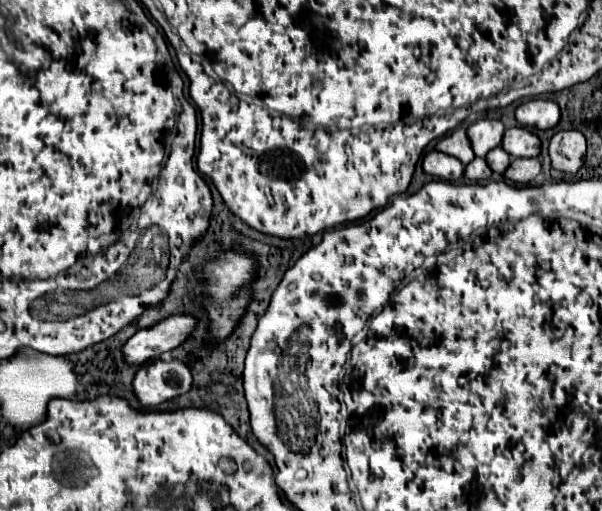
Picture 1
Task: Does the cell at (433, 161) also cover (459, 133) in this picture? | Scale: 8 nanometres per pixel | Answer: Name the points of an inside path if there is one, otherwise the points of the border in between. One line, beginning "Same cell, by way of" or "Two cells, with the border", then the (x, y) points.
Two cells, with the border (436, 149), (442, 151), (444, 154), (449, 154), (450, 156), (457, 158), (458, 160), (460, 160), (460, 162), (462, 162), (462, 164), (465, 165)

